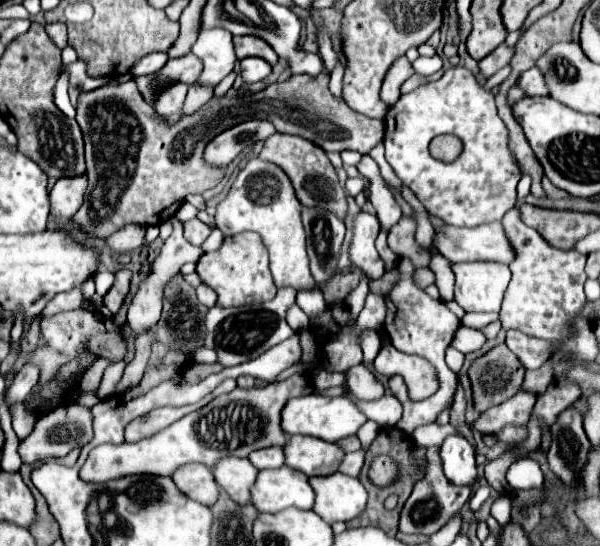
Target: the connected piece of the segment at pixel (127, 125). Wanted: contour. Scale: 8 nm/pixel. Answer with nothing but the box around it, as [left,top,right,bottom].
[74,72,385,238]

